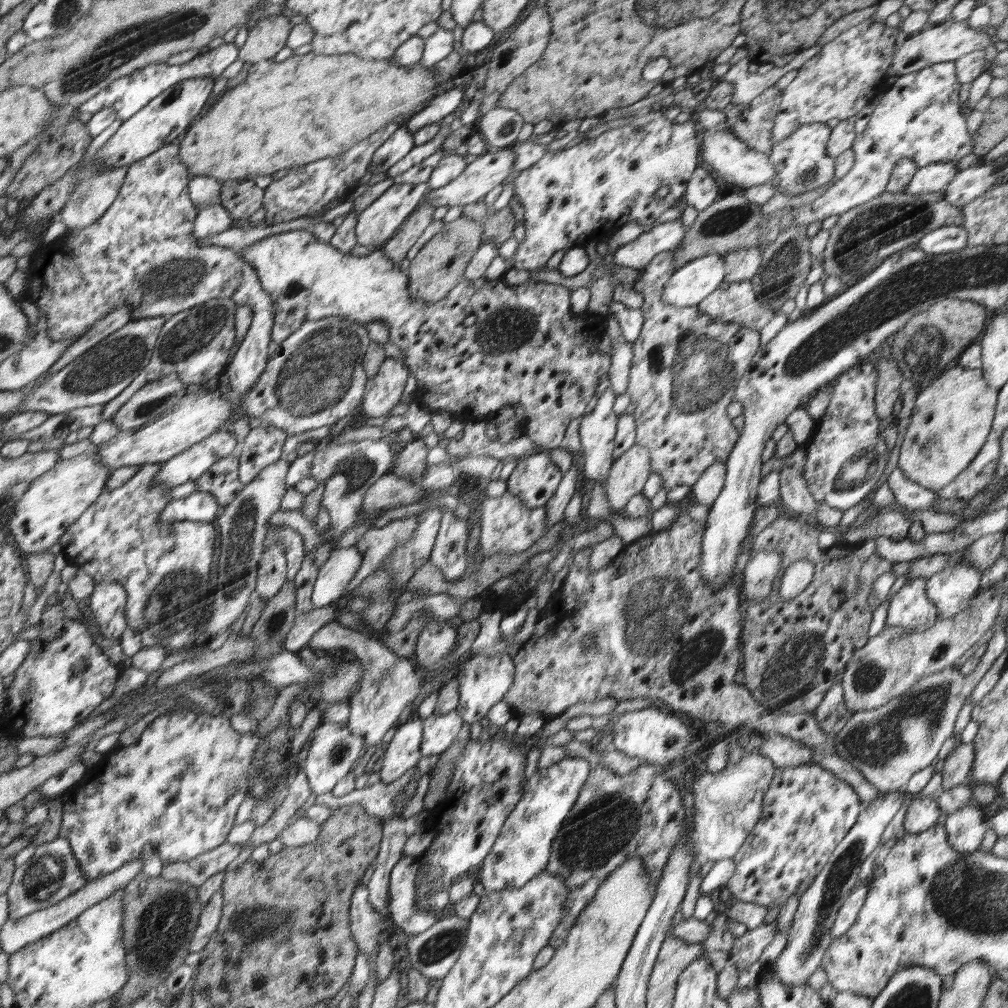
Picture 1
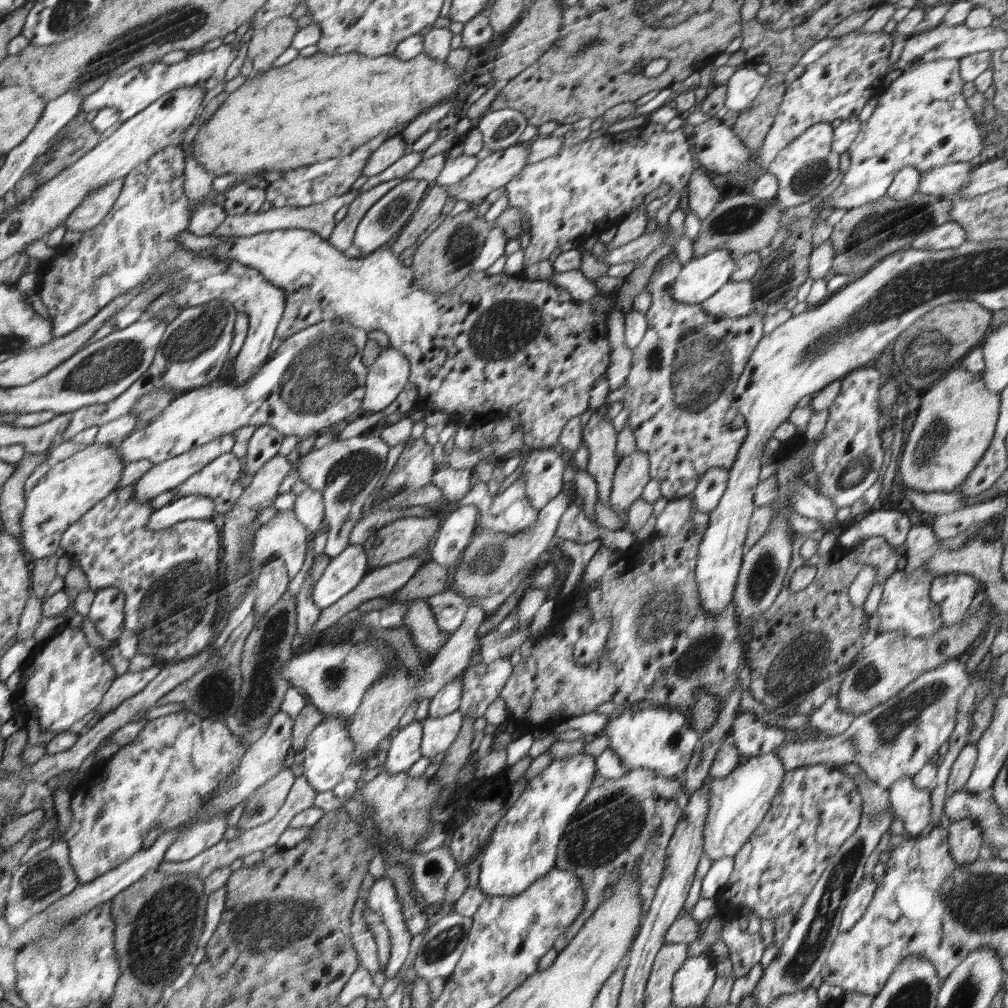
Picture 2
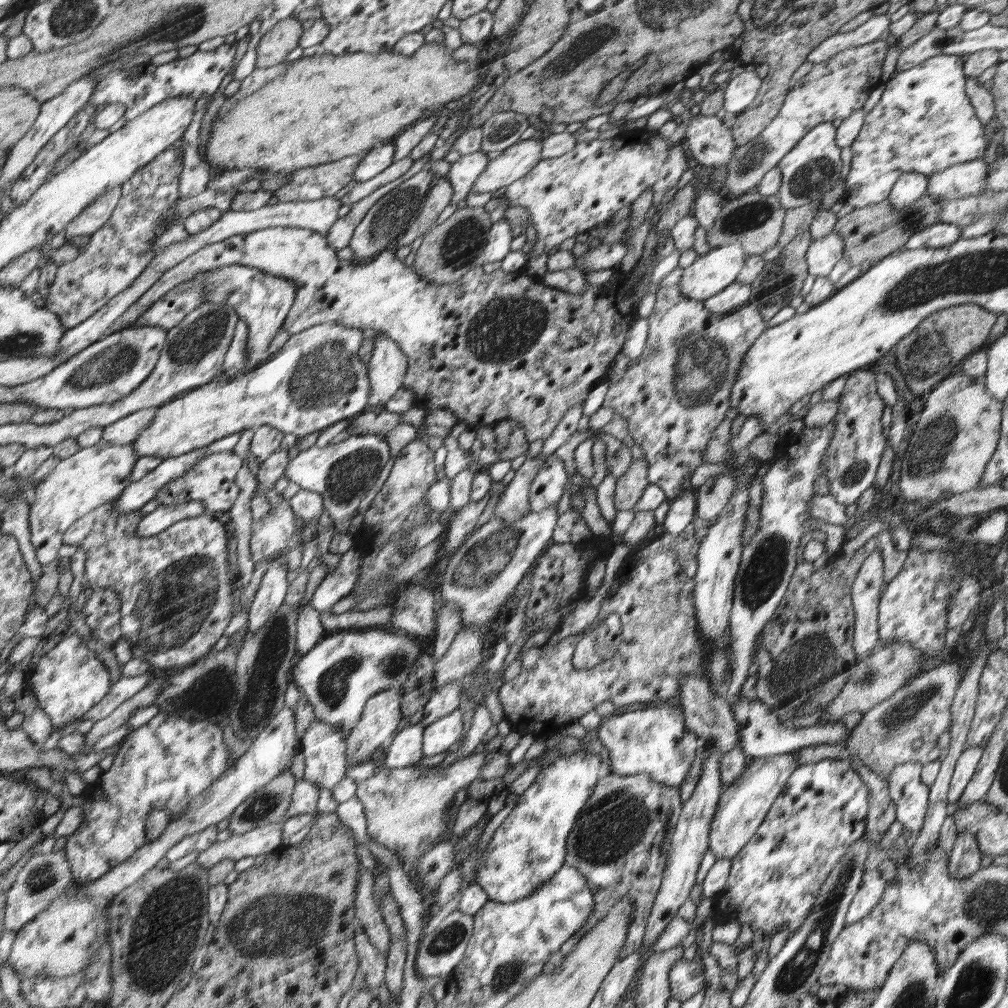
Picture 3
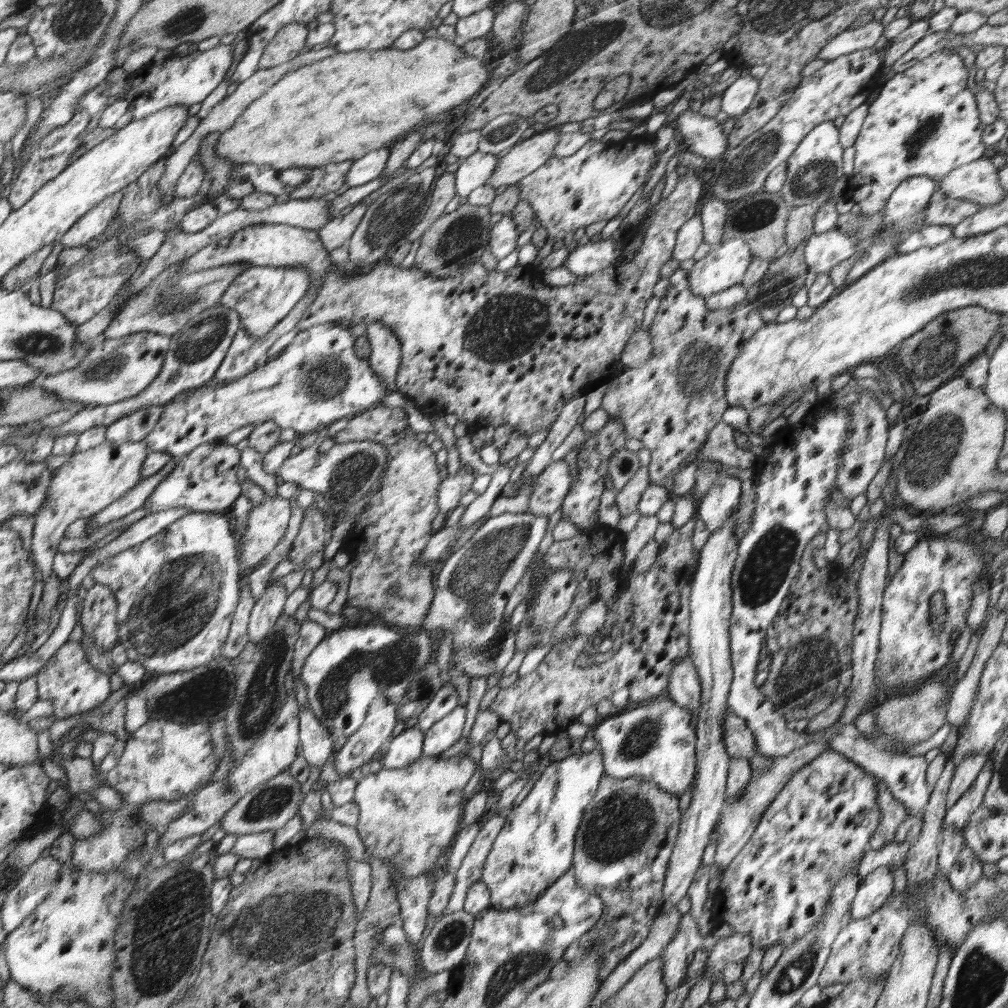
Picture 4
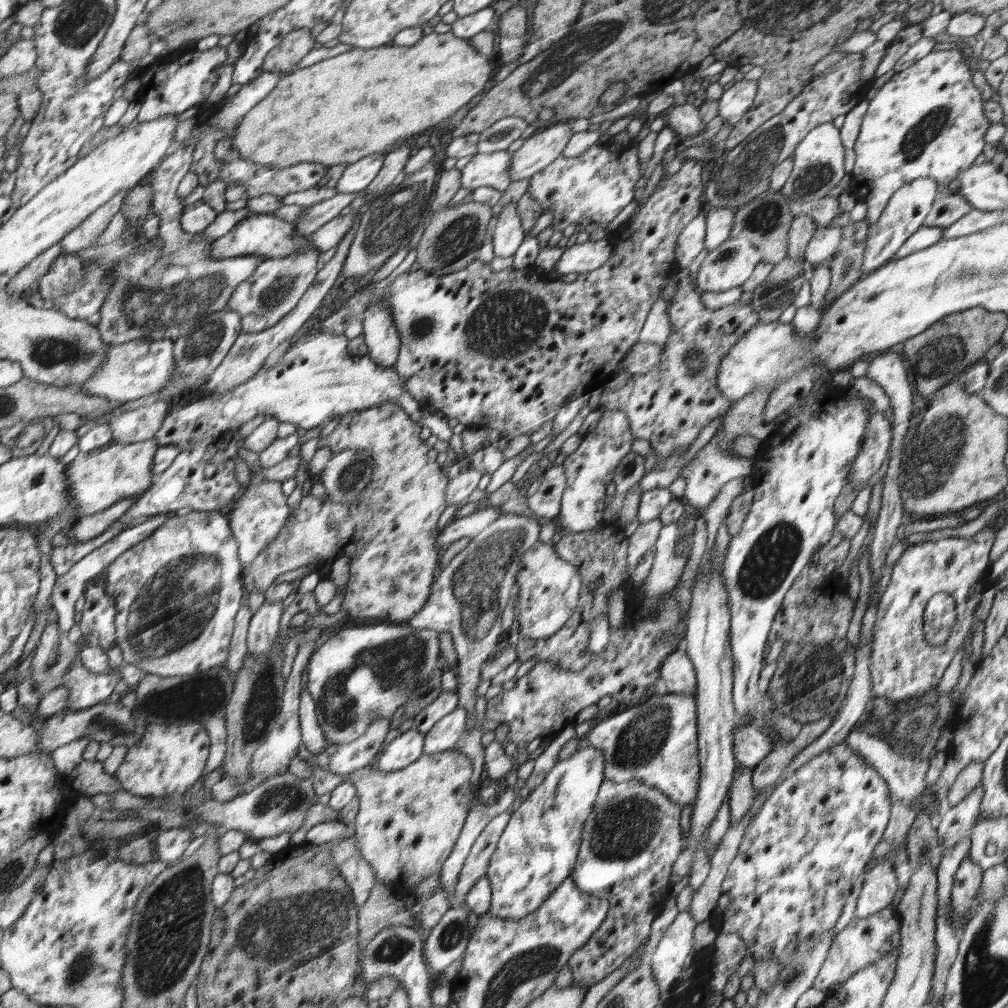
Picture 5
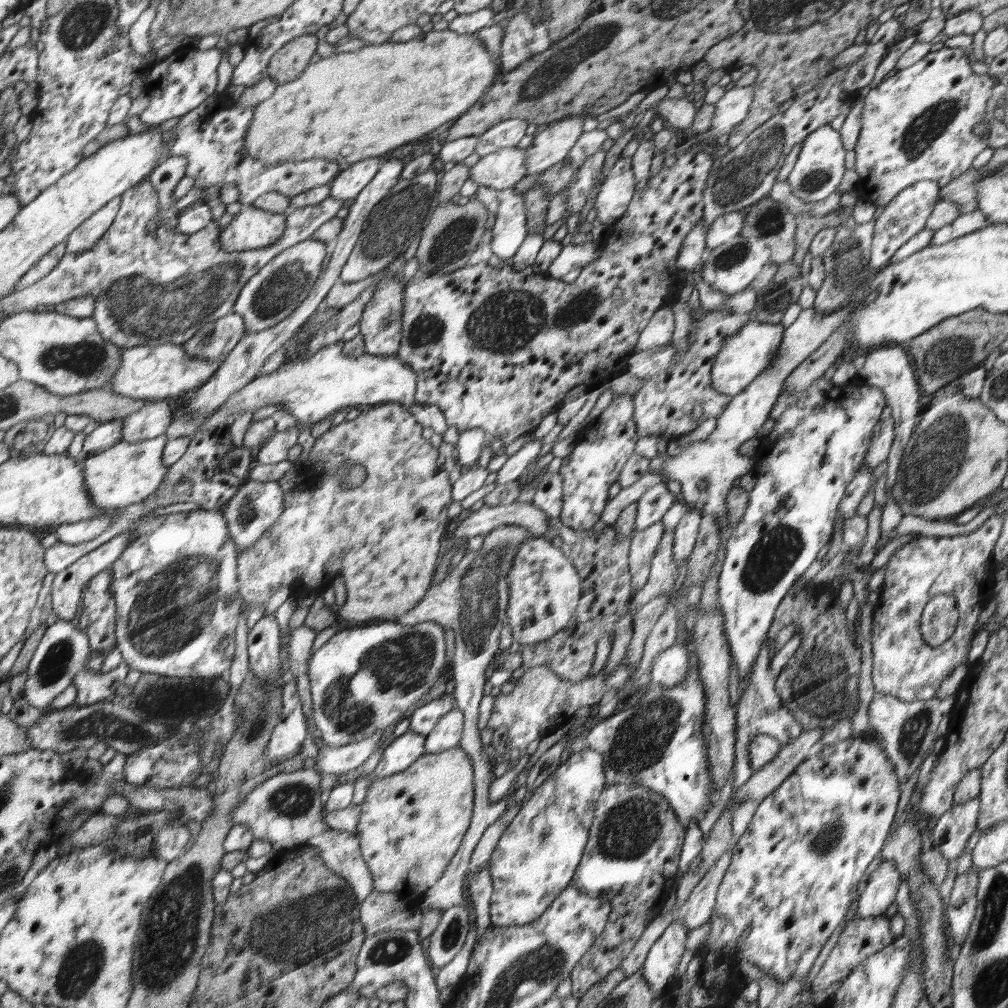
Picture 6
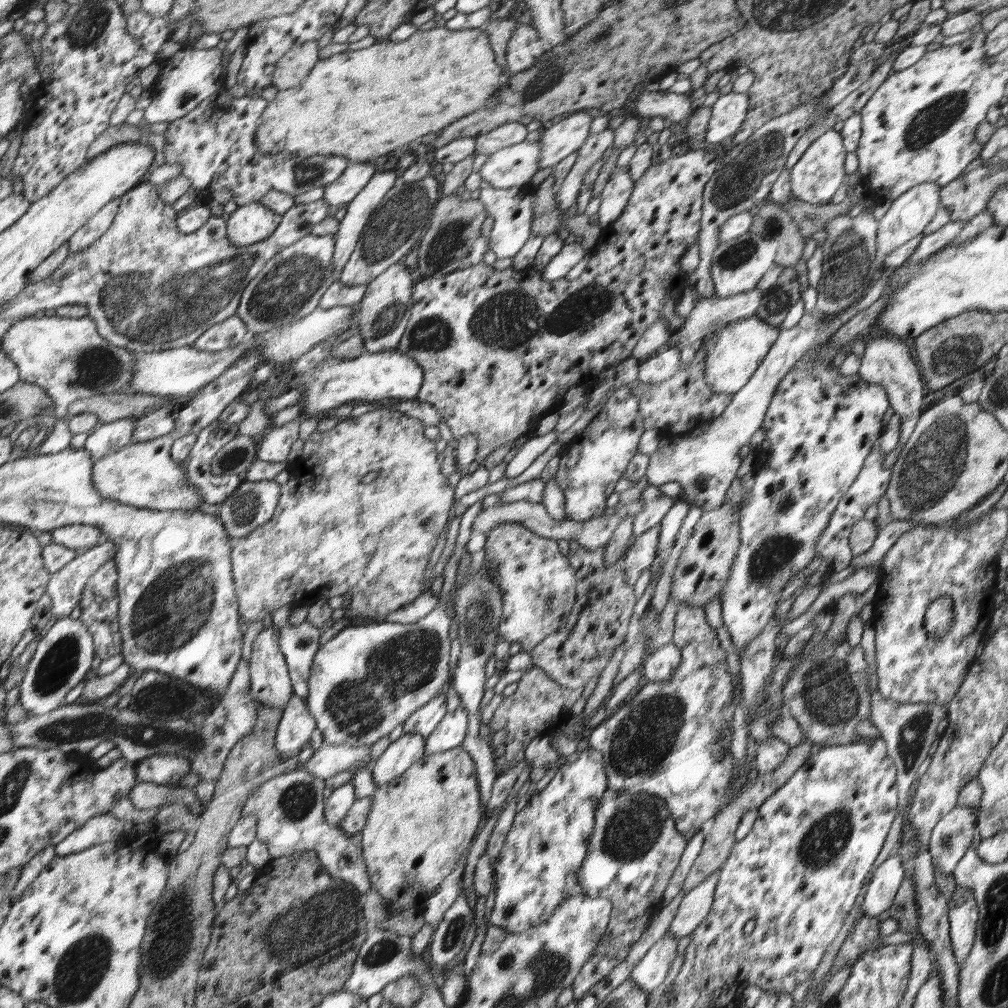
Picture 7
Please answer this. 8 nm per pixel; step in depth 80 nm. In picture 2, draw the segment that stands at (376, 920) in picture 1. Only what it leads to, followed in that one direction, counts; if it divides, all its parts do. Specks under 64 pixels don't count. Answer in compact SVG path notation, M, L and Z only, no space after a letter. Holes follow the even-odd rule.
M364 900L357 902L353 912L353 941L361 958L362 968L366 968L374 976L376 972L380 972L377 944L369 924L363 919L363 910L365 910Z

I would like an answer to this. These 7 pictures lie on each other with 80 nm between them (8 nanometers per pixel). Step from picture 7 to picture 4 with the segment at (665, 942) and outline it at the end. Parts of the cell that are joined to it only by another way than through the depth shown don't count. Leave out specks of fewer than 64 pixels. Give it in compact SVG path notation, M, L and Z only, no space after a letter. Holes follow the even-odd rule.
M690 913L681 915L678 932L658 957L662 958L665 964L664 983L670 991L678 990L684 982L684 976L689 967L686 962L687 956L698 948L703 948L704 937L700 935L697 926L698 924Z

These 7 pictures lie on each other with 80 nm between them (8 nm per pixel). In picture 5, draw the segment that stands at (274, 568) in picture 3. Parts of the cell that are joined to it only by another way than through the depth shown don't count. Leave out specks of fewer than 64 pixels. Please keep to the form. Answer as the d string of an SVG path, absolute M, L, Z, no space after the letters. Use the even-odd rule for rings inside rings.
M265 600L252 616L247 630L247 650L253 657L263 657L273 648L283 614L282 601Z

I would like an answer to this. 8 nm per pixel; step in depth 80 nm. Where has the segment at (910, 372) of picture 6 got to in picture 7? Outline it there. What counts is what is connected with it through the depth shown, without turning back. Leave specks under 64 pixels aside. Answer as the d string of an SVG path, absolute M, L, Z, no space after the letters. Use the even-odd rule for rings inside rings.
M897 337L870 338L866 344L864 356L861 358L862 366L860 366L860 371L857 373L866 382L875 383L886 388L890 408L894 410L896 415L900 415L900 436L892 451L894 460L899 457L898 454L902 452L925 409L923 398L926 395L926 387L917 362L912 360L911 349L912 345L909 341Z

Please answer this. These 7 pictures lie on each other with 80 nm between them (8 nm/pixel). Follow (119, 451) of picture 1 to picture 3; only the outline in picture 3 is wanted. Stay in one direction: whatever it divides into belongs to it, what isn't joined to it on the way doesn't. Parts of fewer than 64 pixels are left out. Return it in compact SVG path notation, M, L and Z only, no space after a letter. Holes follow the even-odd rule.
M341 322L317 324L302 333L292 336L276 354L269 356L269 362L251 373L241 374L228 384L220 386L210 382L202 388L188 391L186 396L175 398L163 404L154 420L131 442L137 456L157 456L161 460L180 457L191 450L200 449L214 441L220 441L229 434L243 429L254 429L268 424L283 433L294 433L298 439L307 434L322 431L322 428L354 416L368 406L373 384L366 374L366 364L362 364L358 351L358 331L344 326Z

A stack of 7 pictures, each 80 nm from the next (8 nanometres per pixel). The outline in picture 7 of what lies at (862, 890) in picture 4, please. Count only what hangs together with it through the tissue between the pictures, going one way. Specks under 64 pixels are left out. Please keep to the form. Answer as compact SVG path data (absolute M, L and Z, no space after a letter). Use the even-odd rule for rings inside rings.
M885 856L875 868L870 882L866 884L868 892L861 906L866 916L876 917L888 910L894 903L903 880L902 859L898 856Z

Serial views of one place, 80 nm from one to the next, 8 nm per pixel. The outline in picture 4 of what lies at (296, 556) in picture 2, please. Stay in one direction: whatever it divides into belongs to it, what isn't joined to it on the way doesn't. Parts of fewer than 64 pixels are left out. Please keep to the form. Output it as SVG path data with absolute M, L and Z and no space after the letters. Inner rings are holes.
M264 493L262 502L251 502L247 524L239 537L243 542L241 567L247 575L272 552L288 528L290 501L277 493Z

